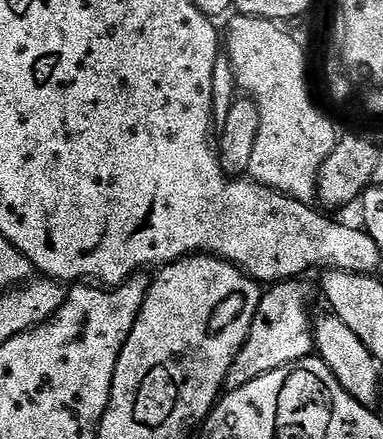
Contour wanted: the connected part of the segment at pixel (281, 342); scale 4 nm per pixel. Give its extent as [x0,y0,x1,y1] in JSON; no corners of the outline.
[224,280,314,390]

